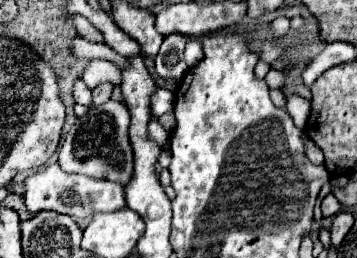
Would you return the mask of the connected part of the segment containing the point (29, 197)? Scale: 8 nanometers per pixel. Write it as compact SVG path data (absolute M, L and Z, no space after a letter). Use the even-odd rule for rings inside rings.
M56 164L28 176L22 182L22 186L24 186L24 202L30 214L36 214L40 210L54 210L60 214L68 214L72 218L86 218L96 212L112 212L124 208L124 198L122 198L124 188L120 188L120 184L112 184L108 180L94 180L80 174L66 174Z

